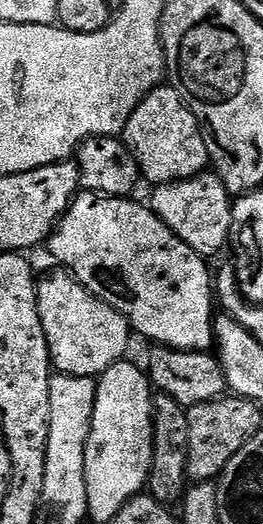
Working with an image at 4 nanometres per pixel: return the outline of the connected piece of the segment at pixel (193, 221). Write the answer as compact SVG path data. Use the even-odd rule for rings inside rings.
M207 170L200 176L177 180L171 184L160 184L153 191L148 199L150 211L158 215L160 222L164 222L164 226L168 226L168 230L172 230L172 234L184 242L184 246L192 246L196 254L211 258L221 248L225 249L229 245L232 197L213 171Z

